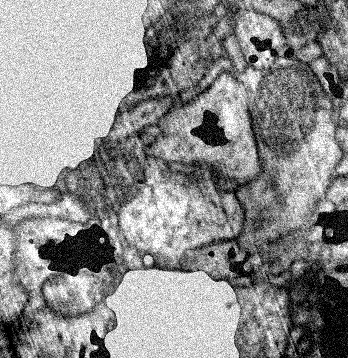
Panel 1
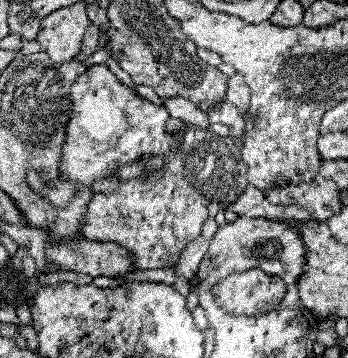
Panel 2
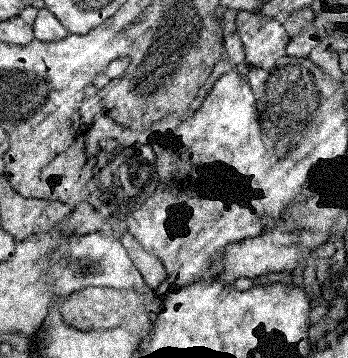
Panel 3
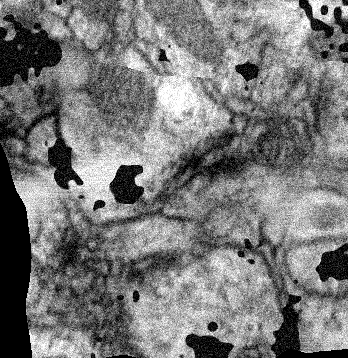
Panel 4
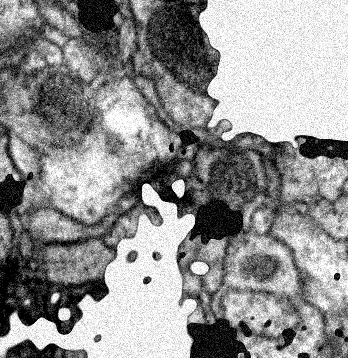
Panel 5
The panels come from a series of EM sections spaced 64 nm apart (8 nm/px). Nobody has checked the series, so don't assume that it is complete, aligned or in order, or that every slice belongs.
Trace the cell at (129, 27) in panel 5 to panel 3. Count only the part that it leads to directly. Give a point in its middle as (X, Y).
(231, 39)

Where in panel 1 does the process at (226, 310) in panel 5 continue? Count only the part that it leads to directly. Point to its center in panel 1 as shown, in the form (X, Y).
(72, 294)

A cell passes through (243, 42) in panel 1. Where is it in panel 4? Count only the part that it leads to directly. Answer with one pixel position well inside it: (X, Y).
(90, 29)

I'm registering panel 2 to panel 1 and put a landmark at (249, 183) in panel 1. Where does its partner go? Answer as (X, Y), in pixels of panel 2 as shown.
(75, 182)

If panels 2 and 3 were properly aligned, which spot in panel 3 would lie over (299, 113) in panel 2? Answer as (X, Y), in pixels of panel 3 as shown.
(29, 128)

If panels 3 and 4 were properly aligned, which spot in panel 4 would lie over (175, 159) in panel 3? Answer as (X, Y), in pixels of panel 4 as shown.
(235, 140)

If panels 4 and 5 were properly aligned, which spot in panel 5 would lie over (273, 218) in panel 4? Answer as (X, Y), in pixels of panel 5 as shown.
(214, 265)

